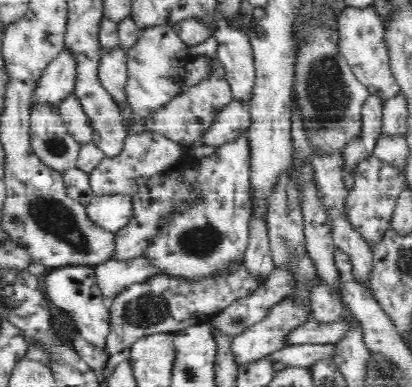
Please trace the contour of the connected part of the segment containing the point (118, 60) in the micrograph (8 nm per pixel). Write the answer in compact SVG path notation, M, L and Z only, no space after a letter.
M120 46L117 50L105 50L102 47L102 59L98 67L99 81L118 105L128 99L125 89L128 79L127 61L125 48Z

